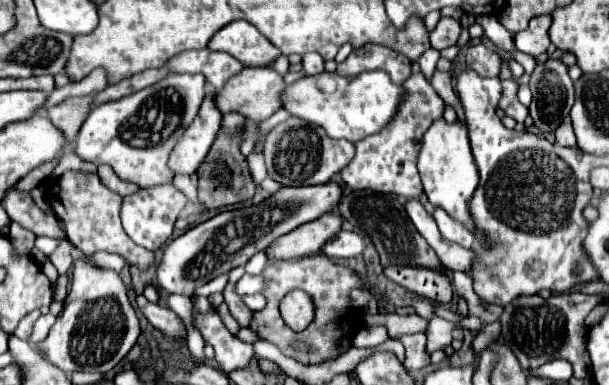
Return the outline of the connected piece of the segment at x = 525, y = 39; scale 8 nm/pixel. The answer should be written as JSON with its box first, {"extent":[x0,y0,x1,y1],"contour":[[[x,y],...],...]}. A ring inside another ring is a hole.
{"extent":[513,16,551,56],"contour":[[[535,16],[535,18],[531,18],[527,30],[517,32],[513,36],[515,48],[519,52],[531,54],[531,56],[539,56],[539,54],[547,52],[547,48],[551,46],[551,40],[549,40],[549,34],[547,34],[549,26],[551,26],[551,18],[549,16]]]}

